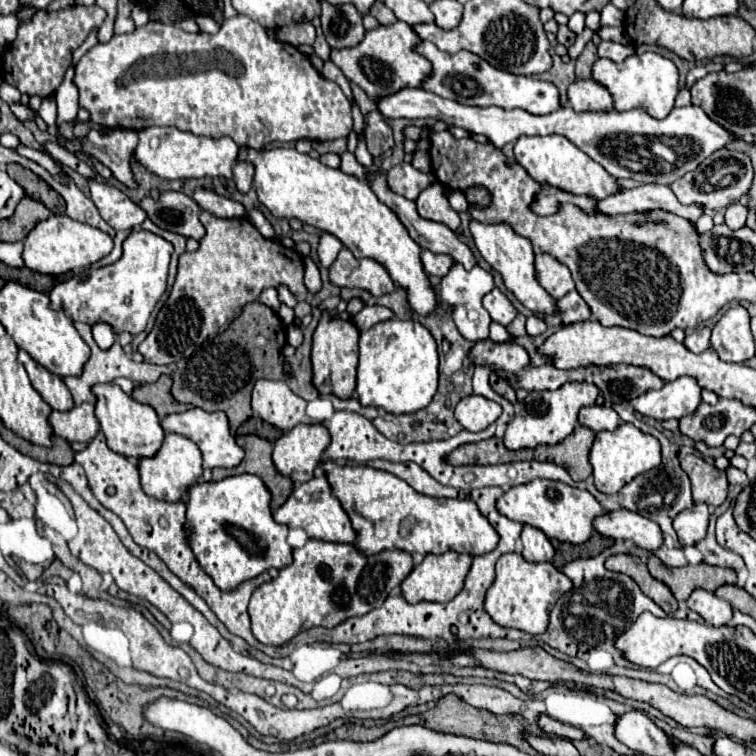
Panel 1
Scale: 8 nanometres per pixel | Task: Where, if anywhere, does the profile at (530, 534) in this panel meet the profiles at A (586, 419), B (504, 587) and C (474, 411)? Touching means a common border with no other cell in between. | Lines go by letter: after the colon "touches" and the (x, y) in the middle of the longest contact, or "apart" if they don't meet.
A: apart
B: touches (531, 562)
C: apart

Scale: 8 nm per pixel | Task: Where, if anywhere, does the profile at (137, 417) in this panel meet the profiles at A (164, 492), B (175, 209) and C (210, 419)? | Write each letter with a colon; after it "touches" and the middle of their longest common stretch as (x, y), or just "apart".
A: touches (157, 449)
B: apart
C: touches (161, 425)

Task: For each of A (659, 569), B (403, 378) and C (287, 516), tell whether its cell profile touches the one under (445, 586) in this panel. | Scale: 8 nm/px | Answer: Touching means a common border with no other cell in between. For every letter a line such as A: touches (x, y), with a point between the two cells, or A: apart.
A: apart
B: apart
C: apart

